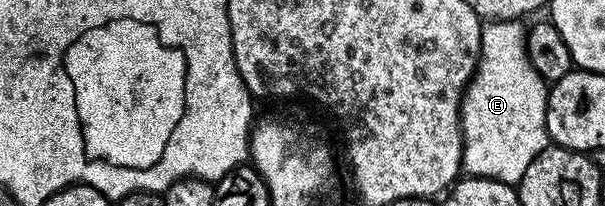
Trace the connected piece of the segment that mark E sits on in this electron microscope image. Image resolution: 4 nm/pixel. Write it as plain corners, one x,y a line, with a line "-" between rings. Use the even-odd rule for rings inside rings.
489,20
481,27
481,59
477,61
477,70
473,73
473,78
465,88
465,94
461,98
461,165
466,175
474,178
493,178
497,182
508,182
516,184
521,181
523,172
527,172
527,164
535,160
539,152
543,152
545,147
550,145
551,139
547,132
547,100
549,99
549,86
541,73
535,69
529,59
529,53
525,47
526,27
517,20

